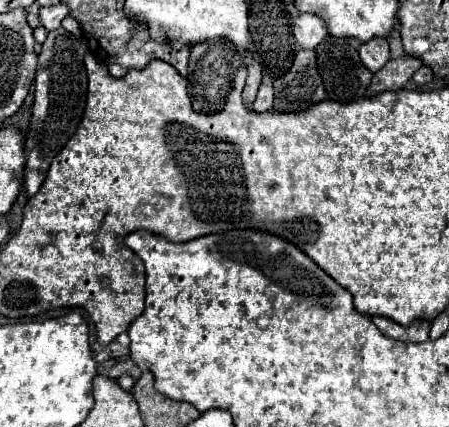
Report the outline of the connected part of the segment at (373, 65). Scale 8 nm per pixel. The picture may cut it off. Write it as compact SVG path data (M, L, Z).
M371 39L361 45L359 57L371 73L377 73L389 61L389 43L385 39Z

